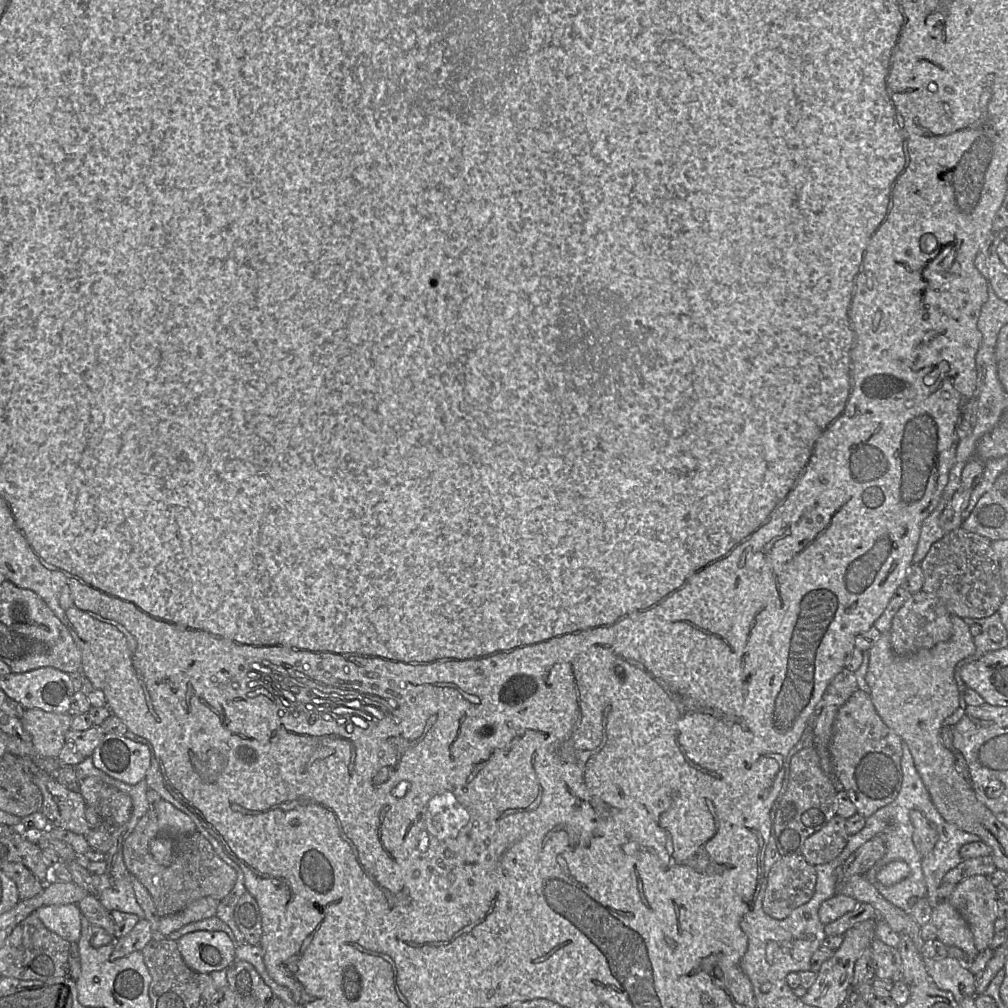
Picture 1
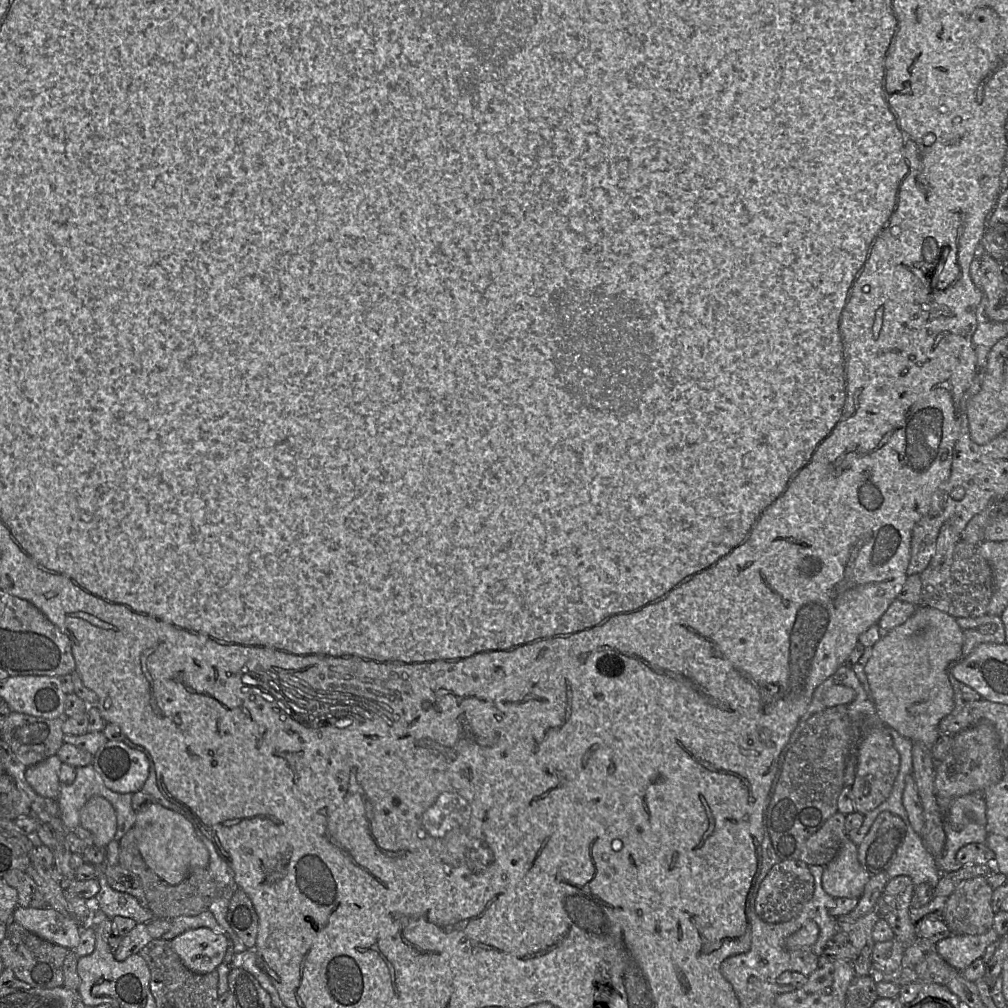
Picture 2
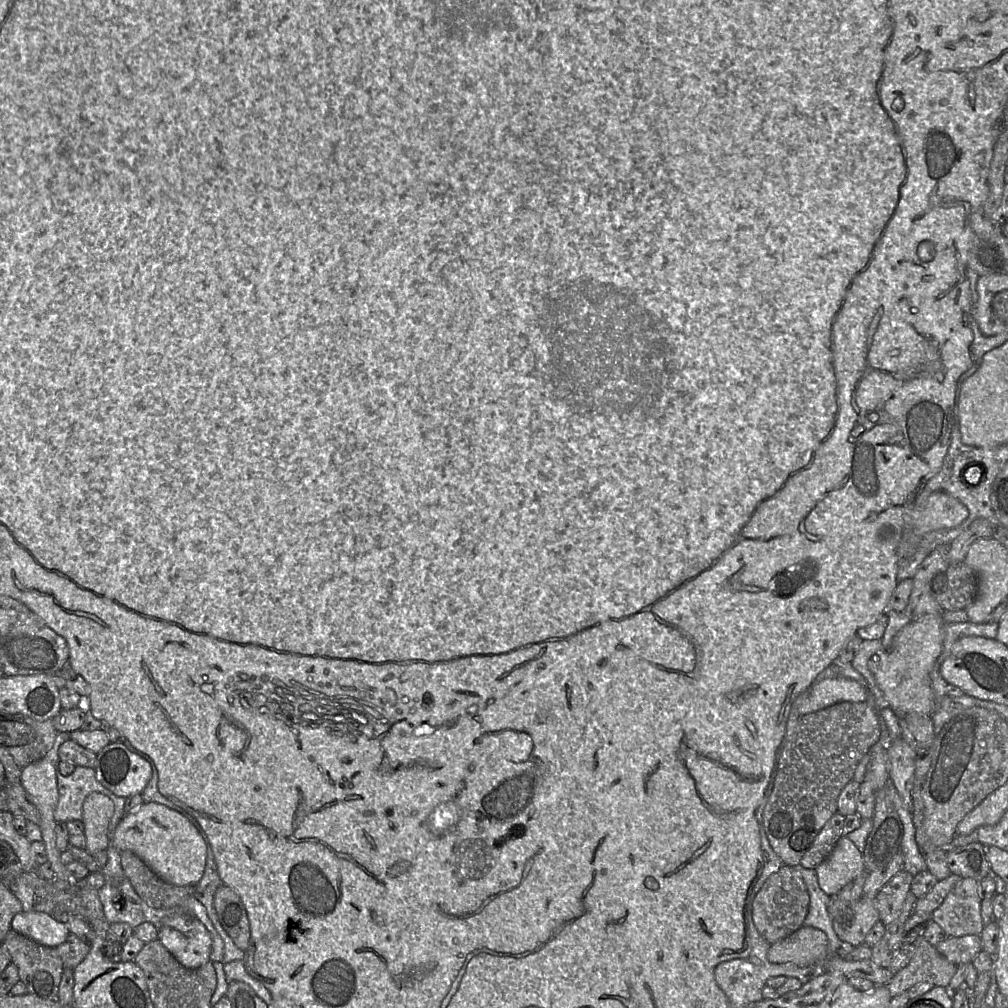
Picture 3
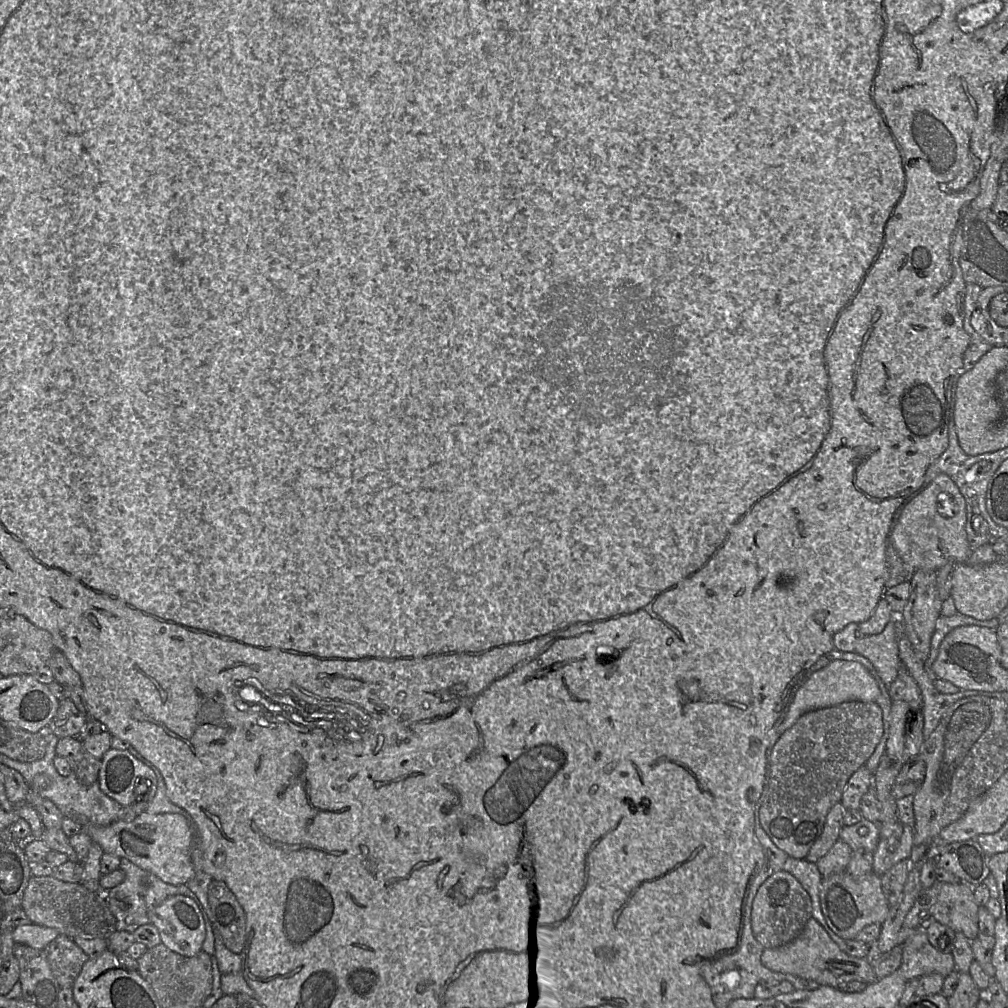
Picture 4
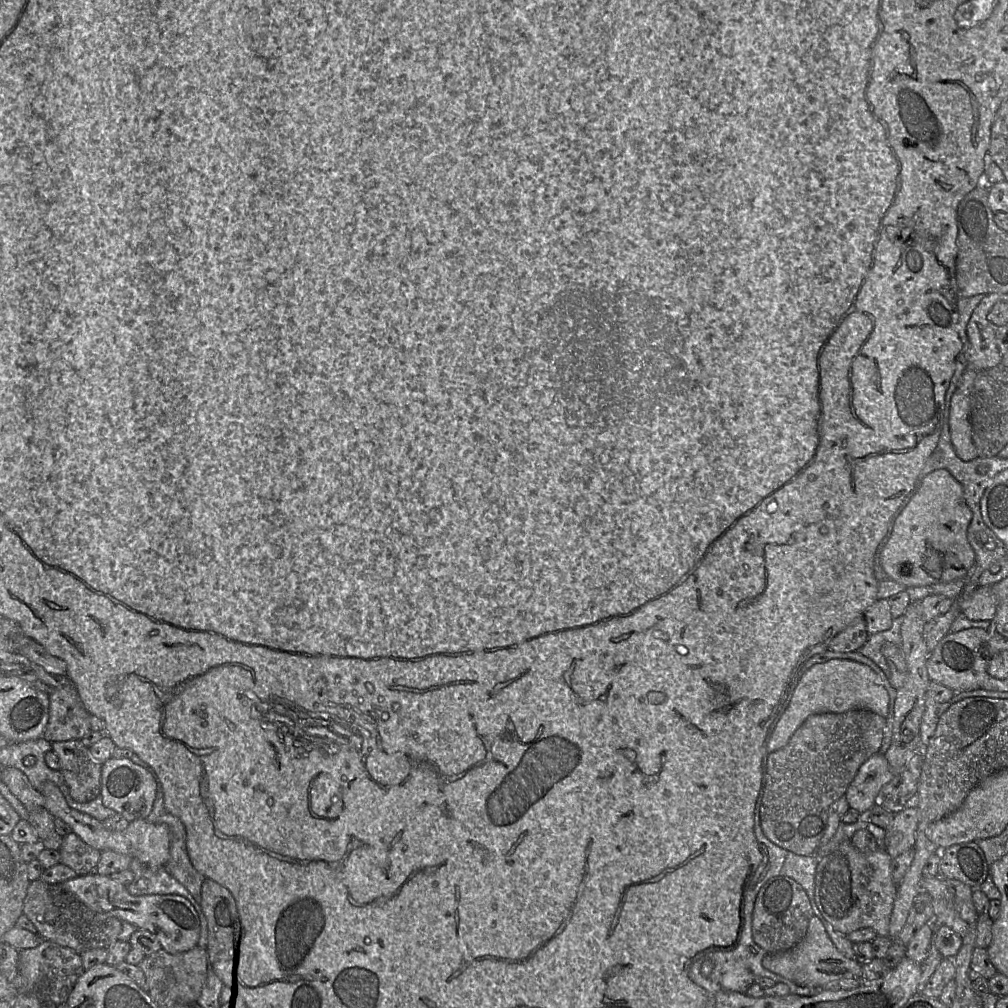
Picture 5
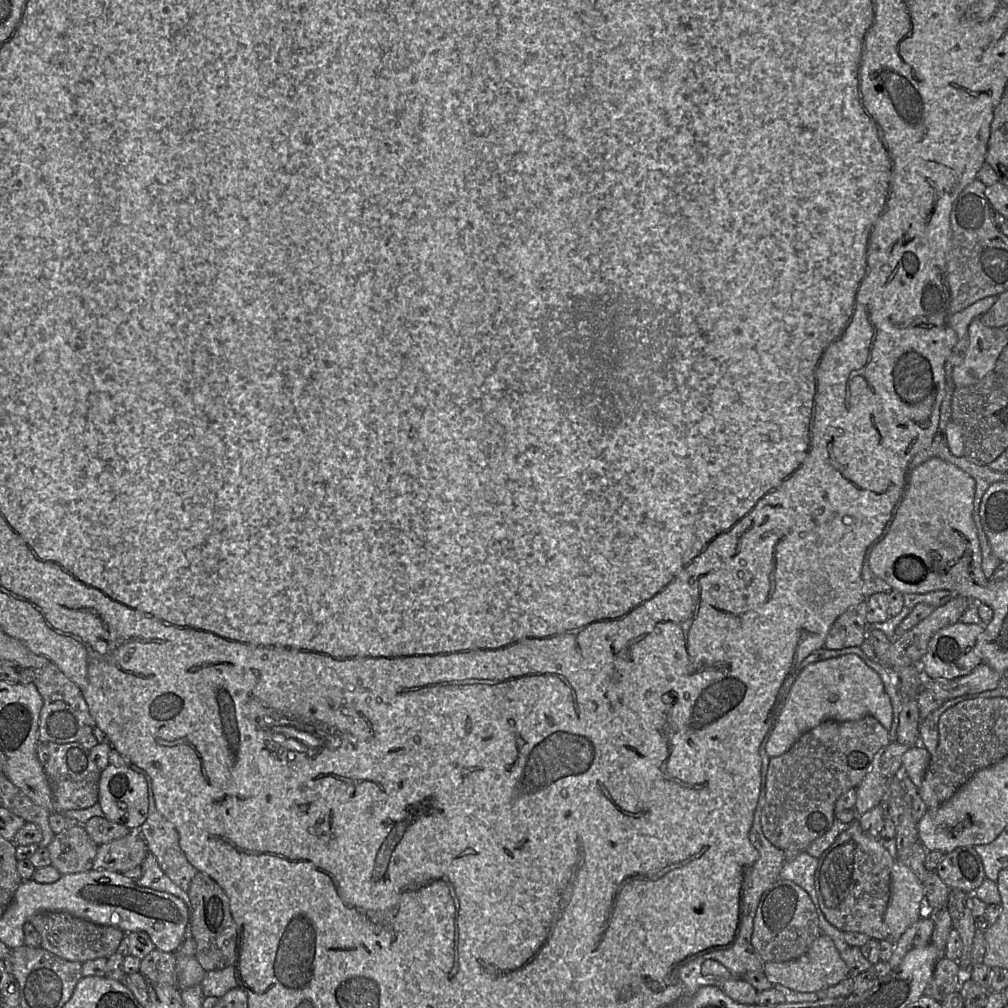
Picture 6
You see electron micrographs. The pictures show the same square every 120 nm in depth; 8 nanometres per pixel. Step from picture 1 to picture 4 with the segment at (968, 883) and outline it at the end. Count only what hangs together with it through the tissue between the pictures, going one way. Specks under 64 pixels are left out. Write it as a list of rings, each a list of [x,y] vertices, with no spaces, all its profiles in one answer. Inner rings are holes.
[[[963,881],[943,883],[932,907],[932,919],[955,932],[962,932],[972,941],[979,934],[978,911],[973,886]]]

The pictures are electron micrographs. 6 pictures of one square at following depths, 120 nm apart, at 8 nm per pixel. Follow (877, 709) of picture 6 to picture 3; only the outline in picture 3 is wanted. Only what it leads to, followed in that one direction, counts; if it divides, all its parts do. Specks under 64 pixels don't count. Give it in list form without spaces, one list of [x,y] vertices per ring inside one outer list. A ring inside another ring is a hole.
[[[837,677],[815,681],[794,701],[800,715],[819,711],[840,702],[864,702],[868,690],[858,682]]]

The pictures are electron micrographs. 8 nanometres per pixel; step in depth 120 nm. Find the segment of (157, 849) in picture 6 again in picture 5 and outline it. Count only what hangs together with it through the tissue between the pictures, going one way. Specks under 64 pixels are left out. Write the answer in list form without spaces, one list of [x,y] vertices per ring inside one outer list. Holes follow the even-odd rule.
[[[155,775],[156,797],[152,811],[146,820],[152,824],[165,824],[171,832],[170,855],[165,870],[180,882],[200,905],[201,886],[205,877],[192,865],[186,850],[186,831],[181,820],[170,814],[164,807],[163,790]]]

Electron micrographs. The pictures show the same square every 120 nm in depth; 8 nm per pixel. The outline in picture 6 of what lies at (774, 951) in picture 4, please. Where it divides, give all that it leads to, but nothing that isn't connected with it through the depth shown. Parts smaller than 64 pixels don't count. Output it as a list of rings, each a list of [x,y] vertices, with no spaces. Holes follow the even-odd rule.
[[[822,933],[799,958],[786,962],[766,962],[763,971],[772,984],[780,984],[796,992],[819,992],[850,977],[849,968],[833,940]]]

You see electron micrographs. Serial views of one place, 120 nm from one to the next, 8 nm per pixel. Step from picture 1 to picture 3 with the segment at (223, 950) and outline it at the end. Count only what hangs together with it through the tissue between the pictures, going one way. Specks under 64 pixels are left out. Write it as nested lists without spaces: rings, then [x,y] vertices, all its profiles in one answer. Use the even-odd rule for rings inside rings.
[[[193,914],[169,917],[158,931],[158,940],[186,968],[196,969],[210,961],[211,936]]]

